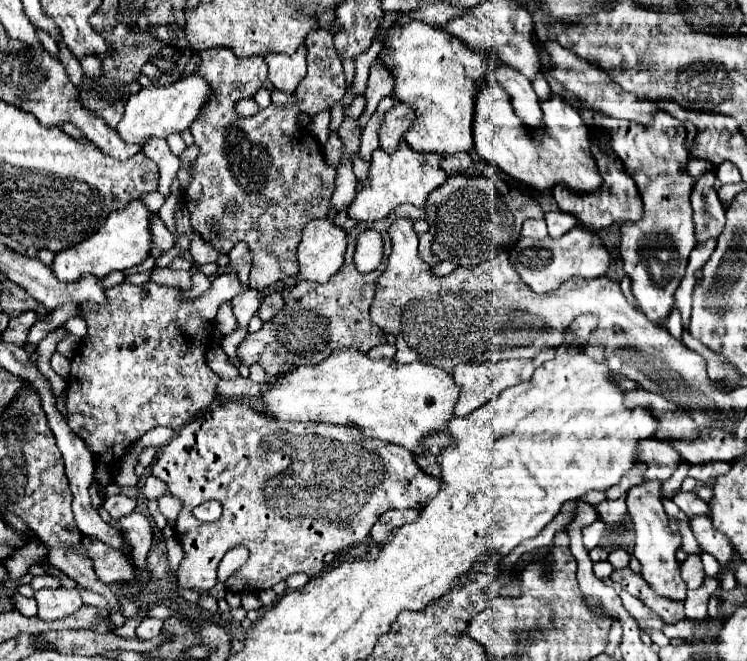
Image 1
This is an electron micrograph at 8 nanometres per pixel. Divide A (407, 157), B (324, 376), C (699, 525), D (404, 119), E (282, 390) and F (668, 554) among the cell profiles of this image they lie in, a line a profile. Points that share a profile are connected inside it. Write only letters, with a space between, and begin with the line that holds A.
A
B E
C
D
F

